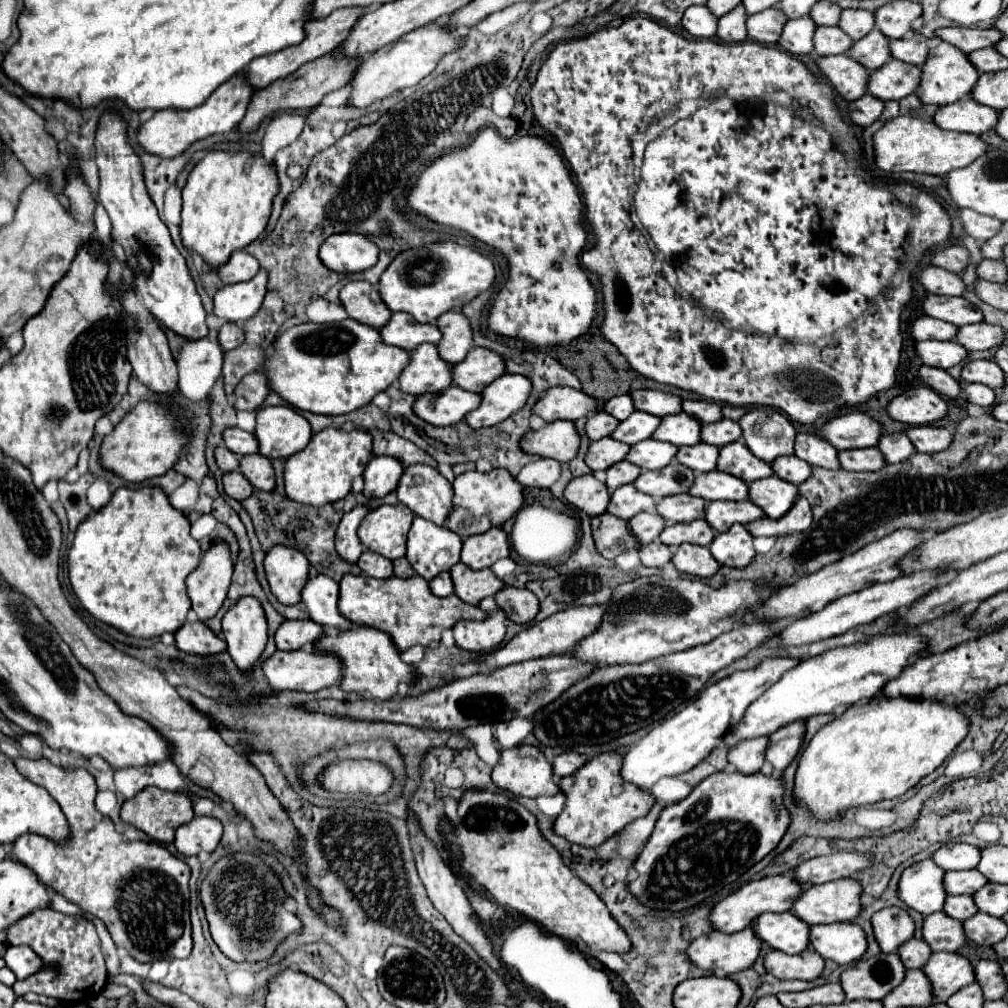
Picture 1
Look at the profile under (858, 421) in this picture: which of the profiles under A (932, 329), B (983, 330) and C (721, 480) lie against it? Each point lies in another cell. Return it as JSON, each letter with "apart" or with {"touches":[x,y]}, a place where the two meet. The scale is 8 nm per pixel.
{"A":"apart","B":"apart","C":"apart"}

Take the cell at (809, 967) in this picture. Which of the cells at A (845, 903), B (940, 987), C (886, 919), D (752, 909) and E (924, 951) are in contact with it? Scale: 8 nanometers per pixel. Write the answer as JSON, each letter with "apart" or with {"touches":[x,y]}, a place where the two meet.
{"A":"apart","B":"apart","C":"apart","D":"apart","E":"apart"}

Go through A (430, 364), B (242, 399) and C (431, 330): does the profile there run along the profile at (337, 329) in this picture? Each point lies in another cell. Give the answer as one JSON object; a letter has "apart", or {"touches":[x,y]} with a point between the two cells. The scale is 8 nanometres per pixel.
{"A":{"touches":[404,368]},"B":{"touches":[267,378]},"C":{"touches":[392,344]}}

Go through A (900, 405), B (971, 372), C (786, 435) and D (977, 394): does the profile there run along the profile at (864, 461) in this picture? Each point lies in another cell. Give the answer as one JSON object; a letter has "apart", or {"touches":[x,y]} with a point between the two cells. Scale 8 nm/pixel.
{"A":"apart","B":"apart","C":"apart","D":"apart"}

